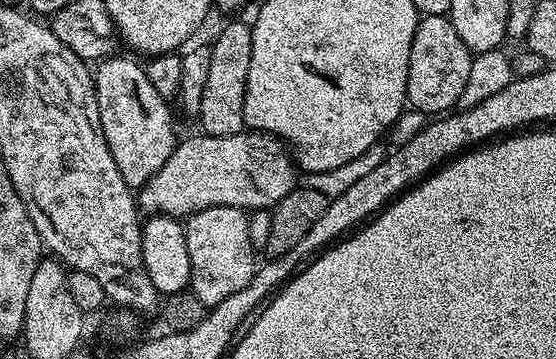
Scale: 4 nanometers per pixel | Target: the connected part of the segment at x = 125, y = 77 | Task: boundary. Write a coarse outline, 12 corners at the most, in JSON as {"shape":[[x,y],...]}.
{"shape":[[104,59],[95,97],[109,154],[138,190],[169,162],[172,105],[142,63]]}

